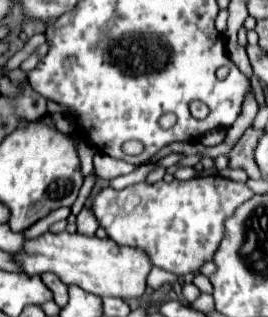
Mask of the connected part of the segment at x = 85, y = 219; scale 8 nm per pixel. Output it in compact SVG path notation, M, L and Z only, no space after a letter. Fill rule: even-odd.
M83 208L77 216L77 232L81 234L87 234L87 236L93 236L95 230L99 228L99 222L97 218L93 216L93 212L89 208Z

